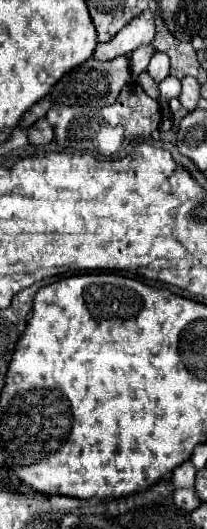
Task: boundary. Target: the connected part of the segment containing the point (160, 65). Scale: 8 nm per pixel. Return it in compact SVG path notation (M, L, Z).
M153 53L149 65L147 65L147 73L157 81L161 83L167 75L169 75L169 57L165 53Z

